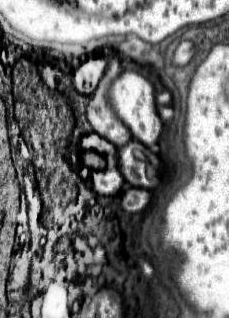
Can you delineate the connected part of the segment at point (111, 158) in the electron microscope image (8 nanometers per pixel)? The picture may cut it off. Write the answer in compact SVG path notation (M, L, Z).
M113 146L113 154L103 152L103 156L107 162L105 170L79 170L79 176L83 178L85 186L91 188L95 194L117 196L125 186L125 180L117 168L117 148Z

